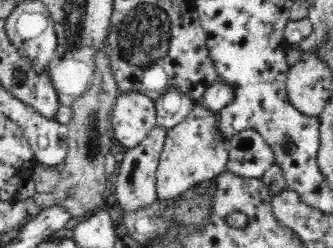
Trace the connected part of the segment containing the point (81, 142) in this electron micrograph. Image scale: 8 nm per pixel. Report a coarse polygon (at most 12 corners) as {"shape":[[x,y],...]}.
{"shape":[[105,50],[71,107],[68,152],[51,193],[24,201],[29,218],[62,204],[71,217],[101,206],[103,156],[117,144],[120,90]]}

